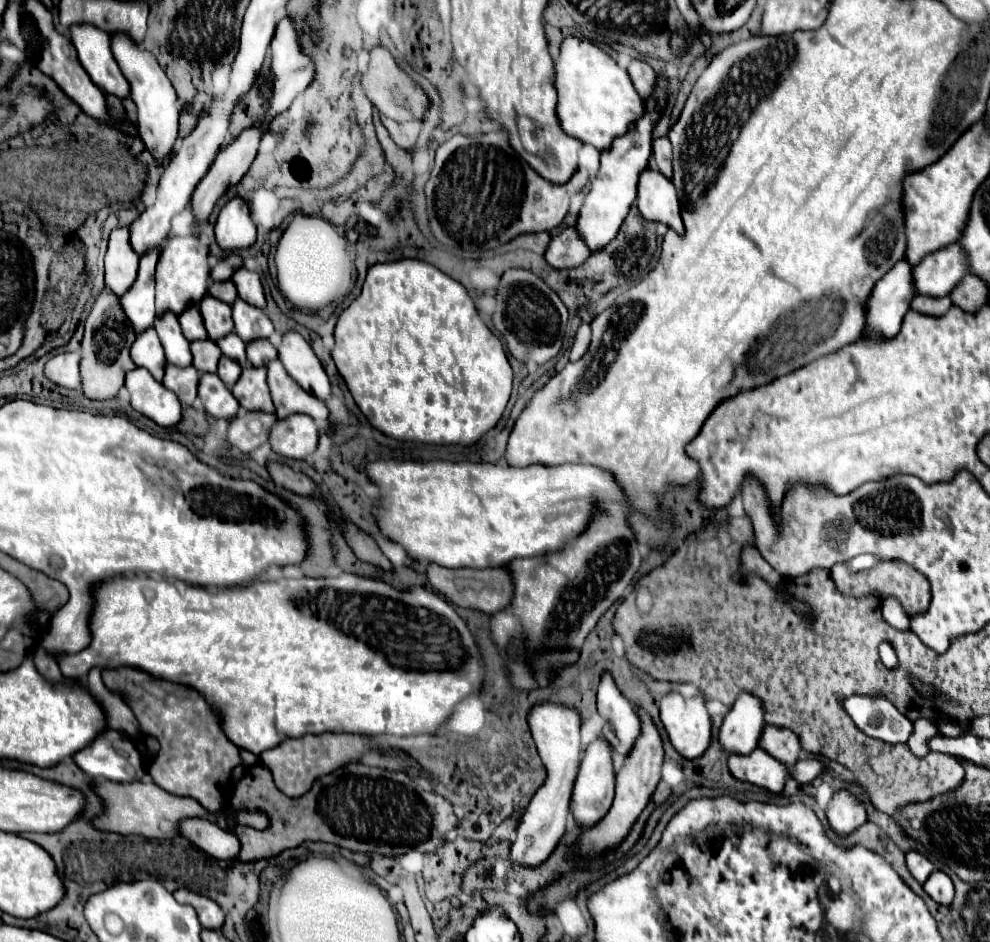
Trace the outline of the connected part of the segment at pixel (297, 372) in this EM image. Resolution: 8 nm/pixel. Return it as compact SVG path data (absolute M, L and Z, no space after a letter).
M286 333L278 345L280 361L284 363L288 375L314 397L328 401L332 397L330 379L318 361L316 353L300 333Z

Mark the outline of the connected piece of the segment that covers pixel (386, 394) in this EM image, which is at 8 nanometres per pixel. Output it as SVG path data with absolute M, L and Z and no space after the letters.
M398 259L390 263L376 263L368 269L368 275L362 285L362 293L344 309L336 323L336 345L332 349L332 359L344 377L354 401L358 403L360 411L366 415L366 419L376 427L378 431L402 439L402 441L420 441L420 443L436 443L436 445L472 445L476 443L484 433L488 433L502 417L506 403L510 399L512 389L512 367L508 363L506 351L502 341L486 327L486 323L480 319L476 305L472 297L468 295L466 287L460 287L460 281L452 279L450 275L442 273L434 265L420 261L420 259Z

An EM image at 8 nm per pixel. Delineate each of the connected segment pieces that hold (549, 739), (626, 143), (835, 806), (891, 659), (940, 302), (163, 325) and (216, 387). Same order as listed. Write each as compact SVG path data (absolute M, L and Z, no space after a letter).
M540 701L530 707L528 713L528 725L534 737L534 743L538 747L538 755L546 767L546 781L542 787L534 793L532 801L528 803L520 823L518 823L518 839L512 845L512 861L524 863L524 865L540 865L556 847L560 837L566 831L568 817L570 817L570 801L572 801L572 789L574 779L578 773L580 763L580 725L582 715L576 707L568 707L564 703L552 703L552 701Z
M658 87L654 95L654 109L648 109L644 119L640 119L640 123L634 123L628 135L616 139L616 143L612 143L612 147L604 151L600 157L600 171L590 185L590 191L586 195L586 201L580 209L580 217L576 223L576 229L580 229L580 235L584 233L584 239L592 251L602 249L608 241L616 237L624 217L628 215L630 205L636 199L638 177L648 167L648 157L652 153L652 125L658 113L664 109L664 103L666 103L666 91Z
M840 789L834 793L834 797L826 809L826 815L828 815L830 827L842 835L854 831L868 819L864 803L848 789Z
M880 643L880 647L878 647L878 651L880 651L880 659L882 659L882 663L886 665L886 667L896 667L898 665L898 659L896 659L896 653L894 653L894 647L890 645L890 643Z
M916 295L912 299L912 309L924 313L924 315L944 315L950 307L952 301L950 297L930 297L930 295Z
M164 315L164 319L156 319L154 323L164 353L166 361L178 367L190 367L192 365L192 353L190 353L190 341L184 337L182 327L178 323L176 315Z
M204 373L198 383L198 397L204 409L220 419L232 419L238 413L238 401L216 373Z

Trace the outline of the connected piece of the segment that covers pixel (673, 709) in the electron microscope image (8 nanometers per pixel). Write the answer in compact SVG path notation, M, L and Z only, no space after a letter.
M668 693L660 701L660 719L668 731L668 737L674 745L674 749L686 757L696 759L700 757L712 743L712 717L706 709L706 699L702 695L684 697L680 693Z

